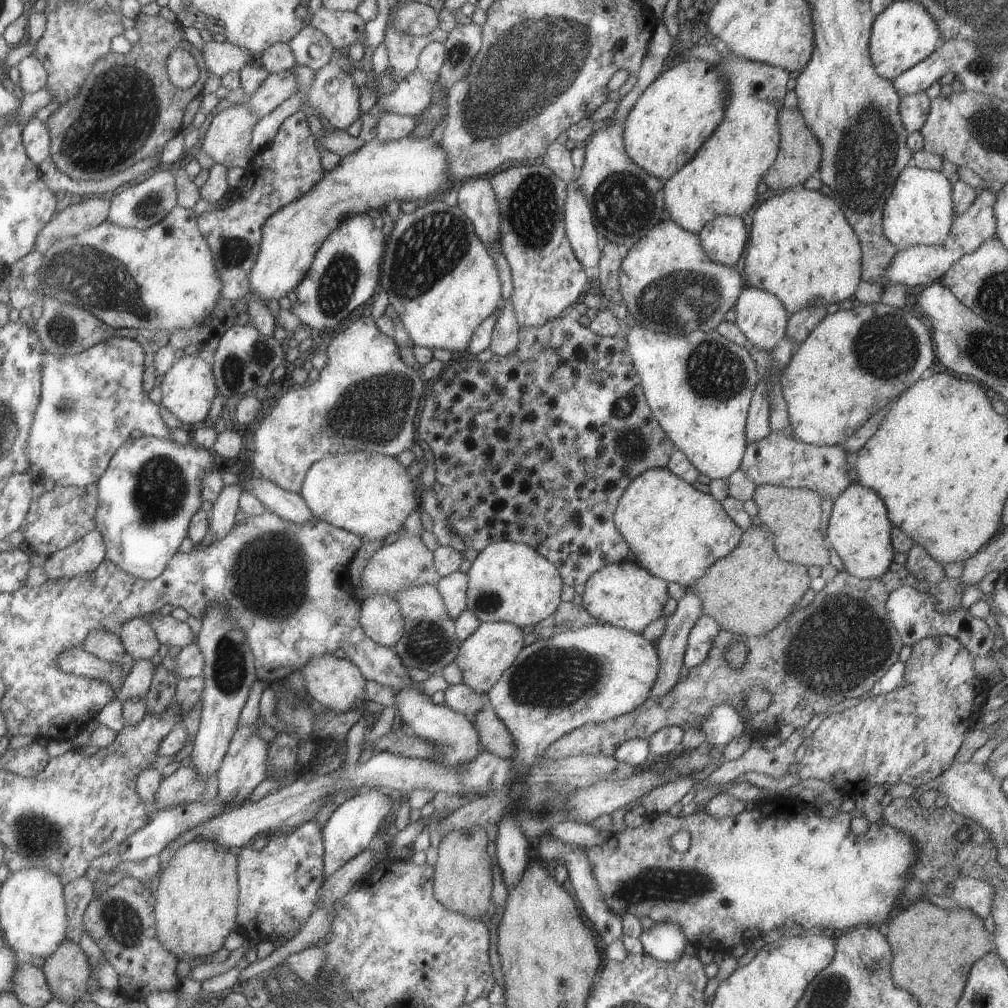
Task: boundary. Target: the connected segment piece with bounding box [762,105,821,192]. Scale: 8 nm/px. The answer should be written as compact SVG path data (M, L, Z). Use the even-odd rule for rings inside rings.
M781 106L778 116L779 128L779 146L778 155L775 156L775 162L767 168L763 175L762 182L766 188L788 190L800 187L809 176L818 171L821 162L821 147L817 138L809 132L809 129L803 124L803 117L798 107L789 109Z

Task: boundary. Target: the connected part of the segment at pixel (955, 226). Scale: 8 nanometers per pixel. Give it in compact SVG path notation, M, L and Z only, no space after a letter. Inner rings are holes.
M984 189L977 194L973 204L967 207L955 217L955 222L951 224L947 238L940 245L915 245L909 248L899 249L899 252L891 258L891 264L887 265L883 272L883 280L890 284L903 284L907 288L923 287L934 281L939 281L944 272L961 256L973 252L983 244L984 240L994 236L996 231L995 217L993 216L993 204L995 202L995 193Z

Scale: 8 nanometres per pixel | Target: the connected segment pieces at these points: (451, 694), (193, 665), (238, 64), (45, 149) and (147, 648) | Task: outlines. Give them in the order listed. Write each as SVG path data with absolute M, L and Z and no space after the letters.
M466 684L449 685L444 690L444 702L451 710L459 712L473 721L473 716L477 710L489 707L487 696L485 694L477 694L473 692Z
M191 641L183 648L165 655L161 664L179 679L187 679L202 674L204 658L194 641Z
M227 40L206 42L200 51L209 72L219 77L228 72L239 72L253 62L251 53Z
M35 117L29 118L23 123L21 138L27 158L35 168L39 168L39 164L50 156L50 138L46 123Z
M141 617L131 618L131 620L123 622L114 633L119 638L127 659L151 659L159 648L159 641L155 638L153 628L149 622L145 622Z

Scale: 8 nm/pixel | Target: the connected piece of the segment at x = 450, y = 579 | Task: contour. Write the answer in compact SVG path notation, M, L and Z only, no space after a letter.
M460 571L441 577L436 584L449 618L456 619L466 609L467 575Z

